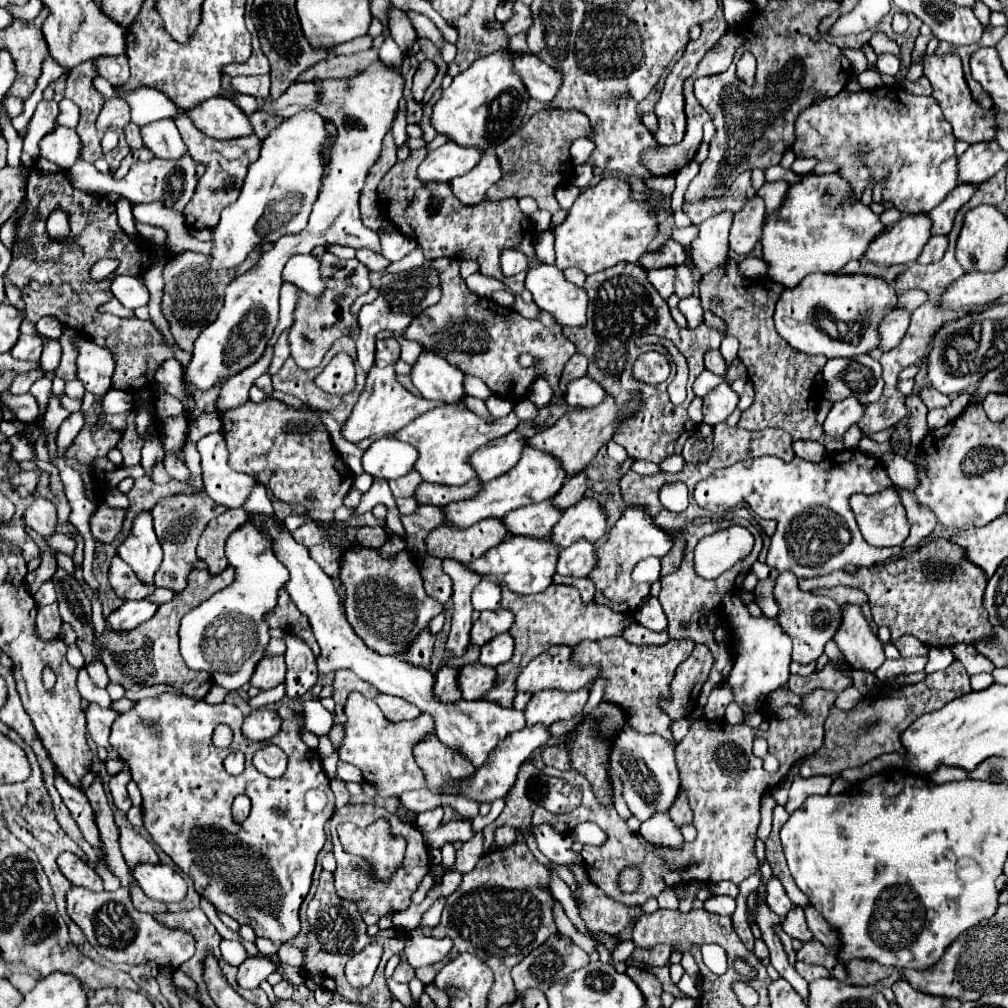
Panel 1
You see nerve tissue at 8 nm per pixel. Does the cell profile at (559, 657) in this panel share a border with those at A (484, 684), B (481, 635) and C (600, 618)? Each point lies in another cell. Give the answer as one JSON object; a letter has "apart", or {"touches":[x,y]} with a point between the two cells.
{"A":"apart","B":"apart","C":{"touches":[535,657]}}

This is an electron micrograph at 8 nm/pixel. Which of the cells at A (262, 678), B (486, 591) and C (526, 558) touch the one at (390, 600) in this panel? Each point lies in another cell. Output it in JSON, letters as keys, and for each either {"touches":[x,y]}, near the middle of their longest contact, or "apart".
{"A":"apart","B":"apart","C":"apart"}

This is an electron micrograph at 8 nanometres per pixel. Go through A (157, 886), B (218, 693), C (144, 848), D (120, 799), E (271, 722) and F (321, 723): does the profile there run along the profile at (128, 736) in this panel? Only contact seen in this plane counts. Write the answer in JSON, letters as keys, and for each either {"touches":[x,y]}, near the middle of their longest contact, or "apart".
{"A":{"touches":[180,871]},"B":{"touches":[213,703]},"C":{"touches":[150,839]},"D":{"touches":[129,771]},"E":{"touches":[257,740]},"F":{"touches":[303,717]}}

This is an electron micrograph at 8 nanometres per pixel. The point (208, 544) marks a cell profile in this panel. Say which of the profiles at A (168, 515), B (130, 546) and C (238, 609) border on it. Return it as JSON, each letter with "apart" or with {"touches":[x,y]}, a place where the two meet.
{"A":{"touches":[204,530]},"B":"apart","C":{"touches":[227,541]}}

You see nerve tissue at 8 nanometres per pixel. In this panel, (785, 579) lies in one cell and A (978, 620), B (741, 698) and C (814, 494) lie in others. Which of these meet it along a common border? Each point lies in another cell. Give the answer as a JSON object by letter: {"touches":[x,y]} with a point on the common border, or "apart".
{"A":{"touches":[804,590]},"B":{"touches":[788,635]},"C":{"touches":[789,572]}}

